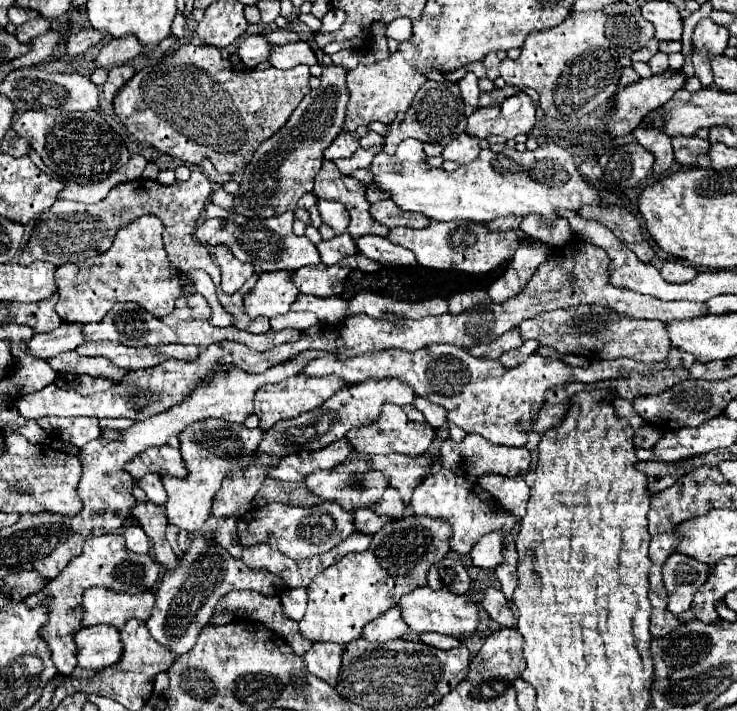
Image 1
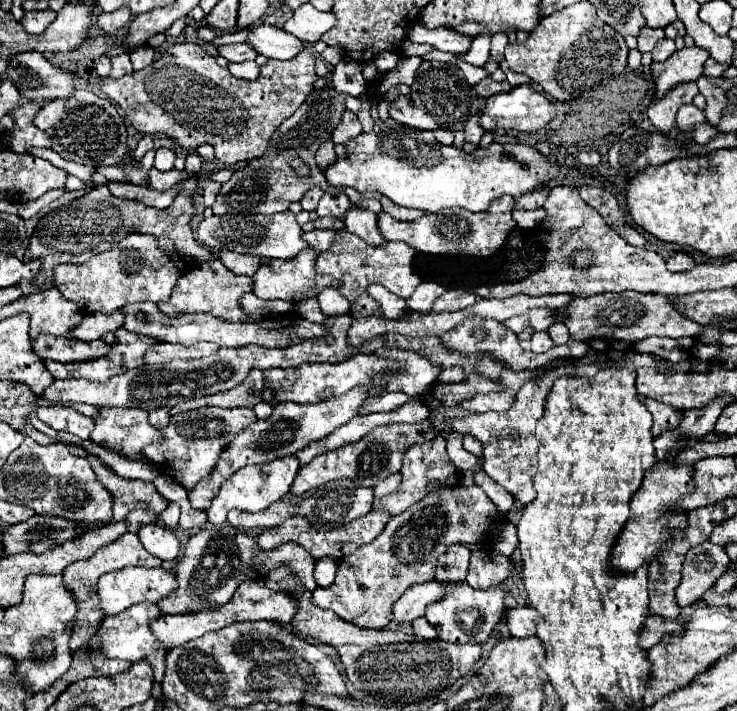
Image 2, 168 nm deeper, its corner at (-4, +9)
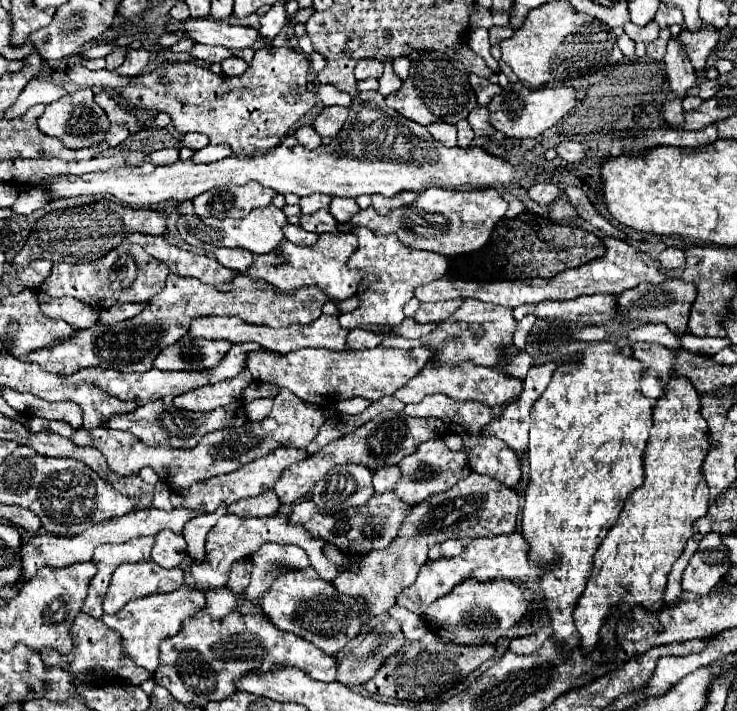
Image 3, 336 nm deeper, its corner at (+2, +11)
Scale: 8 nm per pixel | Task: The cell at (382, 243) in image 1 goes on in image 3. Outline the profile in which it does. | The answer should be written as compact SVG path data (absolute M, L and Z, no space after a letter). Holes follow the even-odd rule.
M332 198L328 210L338 222L348 222L360 208L352 198Z

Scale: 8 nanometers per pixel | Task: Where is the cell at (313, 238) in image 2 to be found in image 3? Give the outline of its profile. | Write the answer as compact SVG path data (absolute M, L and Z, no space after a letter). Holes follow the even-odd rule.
M284 224L282 232L284 232L286 240L290 240L290 242L294 242L298 246L312 246L318 240L316 234L306 232L302 226L294 226L294 224Z

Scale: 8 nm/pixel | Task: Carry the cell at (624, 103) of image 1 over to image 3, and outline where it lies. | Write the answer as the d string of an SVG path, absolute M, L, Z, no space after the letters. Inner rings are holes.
M702 24L702 32L680 32L680 40L686 46L686 52L692 60L694 70L702 70L706 64L708 54L712 52L712 48L718 42L720 32L716 28L710 28L710 24Z

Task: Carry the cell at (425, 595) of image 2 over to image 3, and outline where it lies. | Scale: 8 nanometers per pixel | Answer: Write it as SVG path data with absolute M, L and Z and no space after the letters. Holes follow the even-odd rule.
M510 532L506 536L474 538L474 540L470 540L470 544L464 548L464 552L460 556L428 560L420 568L416 582L398 596L398 606L408 608L410 612L416 612L422 616L424 610L434 600L452 592L452 588L456 584L460 584L462 580L468 580L468 578L476 578L480 582L486 582L486 580L526 580L526 578L540 578L540 576L542 576L542 568L538 568L538 564L530 564L526 540L522 540L520 532Z

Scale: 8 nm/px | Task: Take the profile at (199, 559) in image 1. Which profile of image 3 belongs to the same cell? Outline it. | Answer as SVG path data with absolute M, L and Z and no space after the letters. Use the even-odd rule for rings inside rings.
M280 512L274 514L274 516L256 516L256 518L250 518L250 520L242 520L240 516L230 516L230 514L222 516L218 520L218 524L208 532L208 540L206 540L208 558L202 564L192 564L192 568L190 568L192 570L192 576L194 576L194 580L202 588L208 588L208 586L220 588L228 580L230 564L234 564L236 560L242 560L242 558L250 558L266 542L296 544L296 546L300 546L308 554L312 568L318 570L318 574L324 580L334 580L334 576L338 576L336 564L330 562L330 558L324 554L326 540L312 536L302 524L292 524L290 518L286 514L280 514Z

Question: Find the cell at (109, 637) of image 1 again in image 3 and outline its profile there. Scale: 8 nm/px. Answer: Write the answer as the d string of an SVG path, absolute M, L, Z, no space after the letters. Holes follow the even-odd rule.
M182 586L170 594L152 594L152 596L146 596L146 598L138 598L138 600L132 600L130 604L126 604L126 608L118 610L116 614L104 614L102 616L102 622L108 626L108 628L114 628L120 636L122 636L122 646L124 646L124 652L142 668L154 672L158 668L158 646L164 638L168 636L174 636L184 618L196 614L200 608L206 606L206 594L198 588L190 588L190 586Z

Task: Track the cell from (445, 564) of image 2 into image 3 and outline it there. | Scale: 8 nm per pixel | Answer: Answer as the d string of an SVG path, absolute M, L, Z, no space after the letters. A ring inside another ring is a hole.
M444 540L442 544L436 544L430 550L430 560L444 558L444 556L458 556L464 550L464 544L460 540Z

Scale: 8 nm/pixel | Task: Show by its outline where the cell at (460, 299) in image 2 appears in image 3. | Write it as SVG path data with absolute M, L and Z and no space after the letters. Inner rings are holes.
M444 300L444 302L422 302L416 314L412 316L418 324L428 324L428 322L444 322L452 312L458 310L462 300Z

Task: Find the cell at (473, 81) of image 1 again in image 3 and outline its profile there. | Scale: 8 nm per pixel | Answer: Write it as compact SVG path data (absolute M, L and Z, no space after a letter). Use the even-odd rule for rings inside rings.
M402 56L402 58L394 58L394 60L392 60L392 68L394 68L396 76L398 76L400 80L404 80L404 78L408 76L408 68L410 68L410 60L408 60L406 56Z

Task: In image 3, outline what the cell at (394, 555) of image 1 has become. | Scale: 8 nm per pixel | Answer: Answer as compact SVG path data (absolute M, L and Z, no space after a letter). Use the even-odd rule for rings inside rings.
M472 472L460 480L454 488L430 496L422 504L416 504L406 516L398 536L384 550L372 550L362 556L362 568L358 572L340 572L334 580L338 592L348 596L364 596L368 600L368 612L360 614L362 622L370 622L376 616L384 616L398 598L402 588L414 584L418 570L428 562L428 548L444 542L446 538L476 538L476 536L498 536L516 530L516 520L520 514L520 496L514 488L502 482Z

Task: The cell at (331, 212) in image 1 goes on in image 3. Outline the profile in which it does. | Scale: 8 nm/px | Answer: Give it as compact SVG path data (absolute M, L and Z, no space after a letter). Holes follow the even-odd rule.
M322 194L304 196L304 198L300 198L300 210L302 210L302 214L310 214L310 212L316 212L320 208L328 208L330 200L332 200L330 196L322 196Z

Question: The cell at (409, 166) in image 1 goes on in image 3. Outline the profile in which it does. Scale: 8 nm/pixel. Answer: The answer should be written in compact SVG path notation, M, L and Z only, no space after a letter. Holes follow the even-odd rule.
M360 92L352 98L348 106L350 114L344 122L344 128L338 136L332 138L328 146L318 146L316 150L302 148L294 136L286 136L282 144L268 150L266 154L252 156L252 158L238 158L230 156L212 164L196 164L192 160L178 160L174 164L156 166L148 160L140 166L118 166L106 172L90 172L82 176L58 176L50 184L42 184L40 188L48 190L48 200L70 198L70 196L96 196L96 194L110 194L128 206L144 208L150 204L174 200L184 202L192 200L198 194L236 184L244 186L248 182L258 182L264 188L272 188L280 194L296 194L296 196L310 196L312 192L322 192L328 196L340 198L358 198L362 194L380 194L380 196L396 196L398 192L412 190L420 194L424 184L438 180L444 186L480 186L488 188L494 182L510 184L514 180L514 168L484 152L482 148L446 148L438 140L430 136L426 126L420 126L394 108L386 106L384 96L380 92Z

